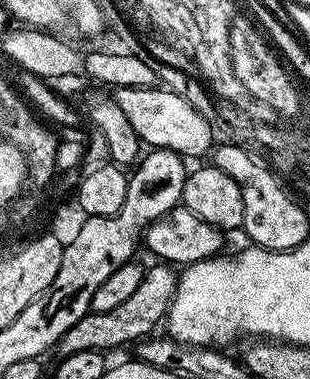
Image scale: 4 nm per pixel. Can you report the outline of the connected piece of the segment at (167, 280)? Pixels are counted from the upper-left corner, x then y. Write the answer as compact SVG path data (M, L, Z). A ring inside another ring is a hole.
M155 262L152 268L148 267L143 273L141 286L133 290L133 295L125 298L121 306L117 306L108 312L88 312L86 316L73 326L59 341L57 352L60 357L68 356L81 350L108 350L107 348L119 348L122 344L130 345L144 338L150 337L156 331L155 327L164 323L171 300L175 296L175 287L179 277L176 269L166 262Z

